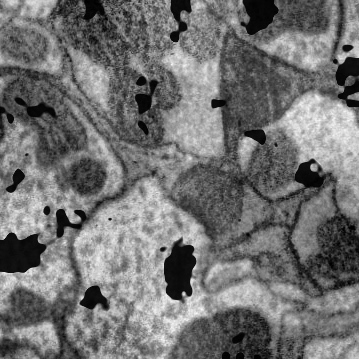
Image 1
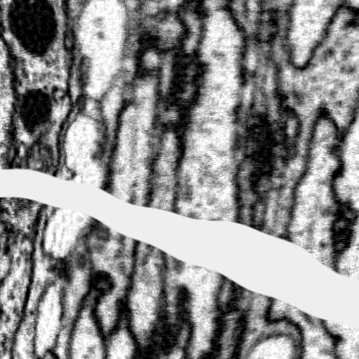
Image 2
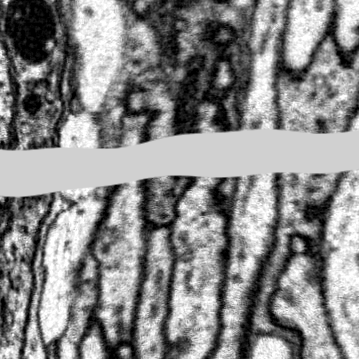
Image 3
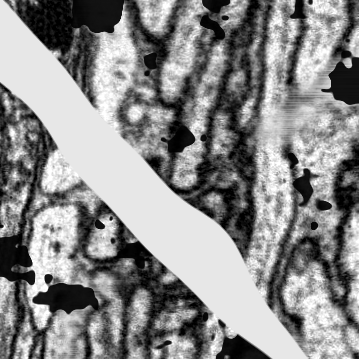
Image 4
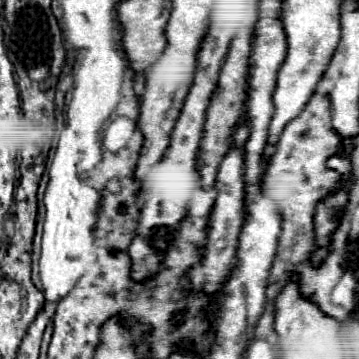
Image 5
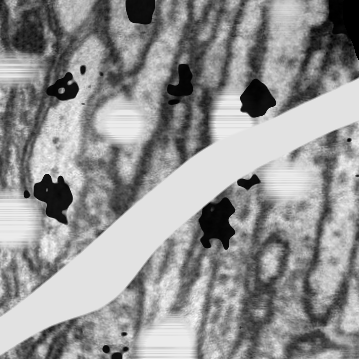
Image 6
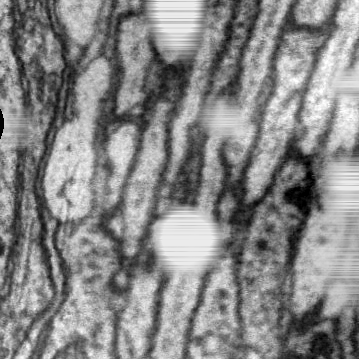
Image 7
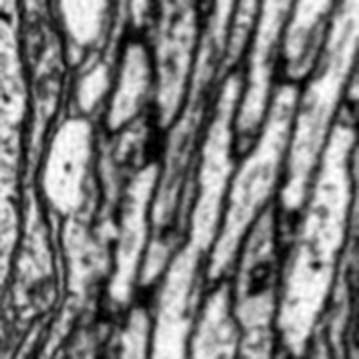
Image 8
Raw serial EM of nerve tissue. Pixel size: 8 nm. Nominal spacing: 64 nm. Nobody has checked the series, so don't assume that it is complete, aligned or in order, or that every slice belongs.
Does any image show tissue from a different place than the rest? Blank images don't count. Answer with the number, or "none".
1

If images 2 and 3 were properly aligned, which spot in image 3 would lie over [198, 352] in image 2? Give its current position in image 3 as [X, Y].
[208, 323]

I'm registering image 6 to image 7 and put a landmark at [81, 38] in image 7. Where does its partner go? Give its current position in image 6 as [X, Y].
[74, 25]

